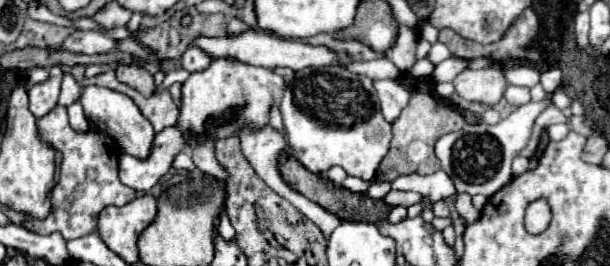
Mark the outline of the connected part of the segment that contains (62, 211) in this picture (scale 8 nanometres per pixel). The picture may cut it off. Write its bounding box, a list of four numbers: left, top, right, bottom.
[24,105,136,241]

